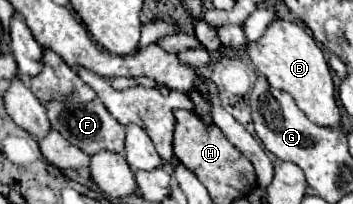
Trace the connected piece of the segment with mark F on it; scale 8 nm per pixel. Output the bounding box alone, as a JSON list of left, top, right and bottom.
[46,99,126,155]

